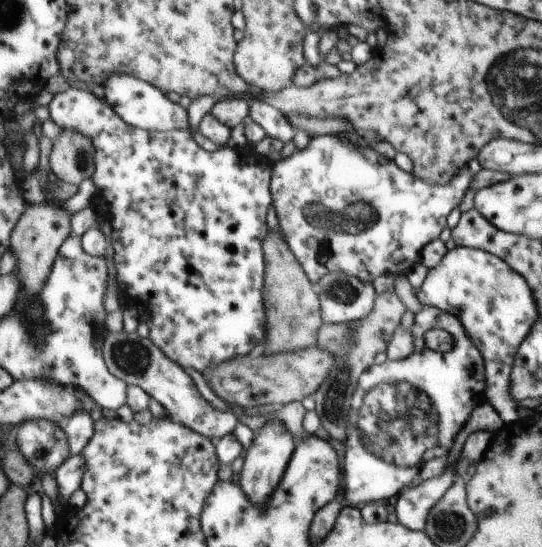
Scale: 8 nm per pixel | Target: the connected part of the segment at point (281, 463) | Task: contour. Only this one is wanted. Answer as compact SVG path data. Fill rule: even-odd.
M274 419L261 426L244 454L244 463L239 478L249 501L257 505L267 503L270 495L277 490L281 476L291 459L290 454L293 454L292 450L296 449L292 444L291 432L280 421Z

